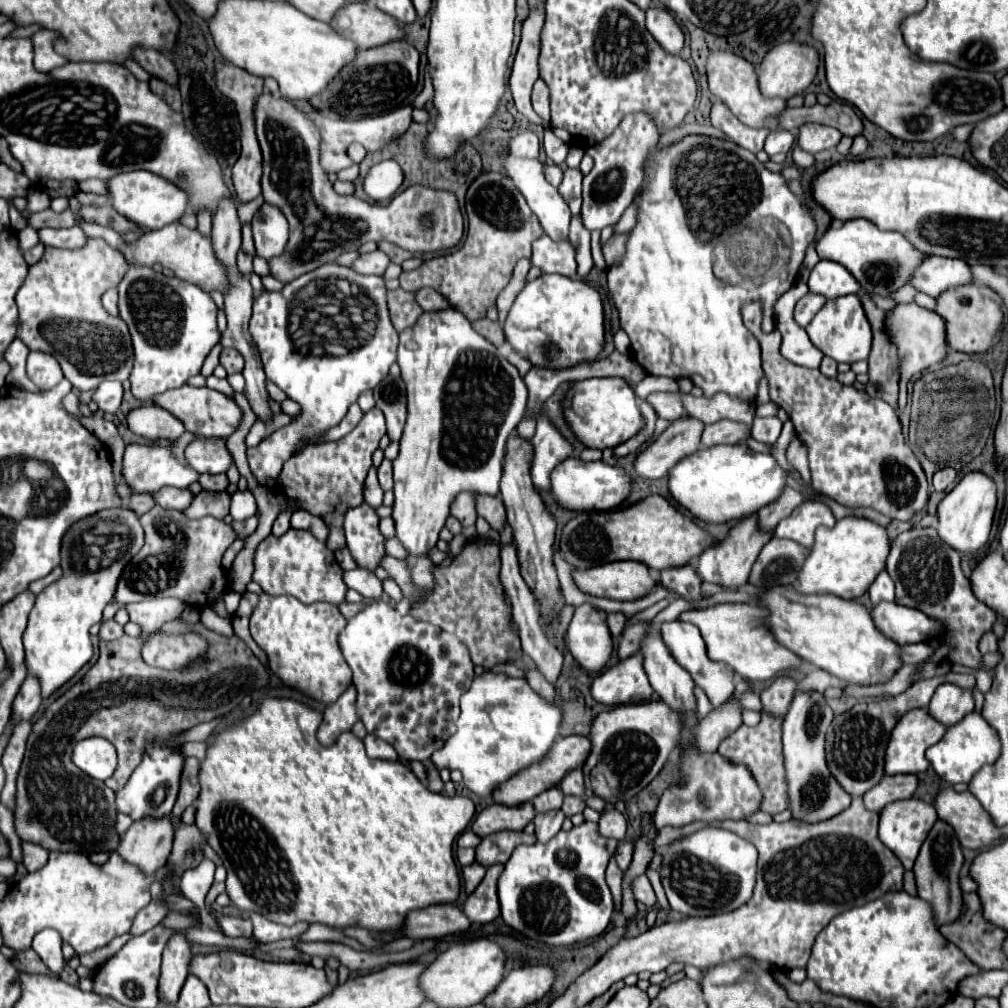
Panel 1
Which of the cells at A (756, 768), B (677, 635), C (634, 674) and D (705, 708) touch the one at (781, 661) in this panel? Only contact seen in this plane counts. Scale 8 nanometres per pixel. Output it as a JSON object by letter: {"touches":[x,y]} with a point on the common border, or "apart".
{"A":"apart","B":{"touches":[705,646]},"C":"apart","D":"apart"}

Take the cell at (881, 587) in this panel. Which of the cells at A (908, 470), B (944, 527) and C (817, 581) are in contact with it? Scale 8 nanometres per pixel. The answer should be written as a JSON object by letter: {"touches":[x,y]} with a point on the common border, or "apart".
{"A":"apart","B":"apart","C":{"touches":[875,578]}}

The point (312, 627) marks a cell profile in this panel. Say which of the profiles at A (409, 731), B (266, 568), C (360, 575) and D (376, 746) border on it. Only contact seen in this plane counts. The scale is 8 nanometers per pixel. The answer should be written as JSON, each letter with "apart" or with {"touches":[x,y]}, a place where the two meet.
{"A":{"touches":[342,653]},"B":{"touches":[299,600]},"C":"apart","D":"apart"}

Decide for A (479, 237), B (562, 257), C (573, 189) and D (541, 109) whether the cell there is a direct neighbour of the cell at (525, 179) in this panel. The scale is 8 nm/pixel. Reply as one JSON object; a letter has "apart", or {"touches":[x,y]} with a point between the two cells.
{"A":{"touches":[525,200]},"B":{"touches":[553,240]},"C":{"touches":[565,201]},"D":"apart"}

